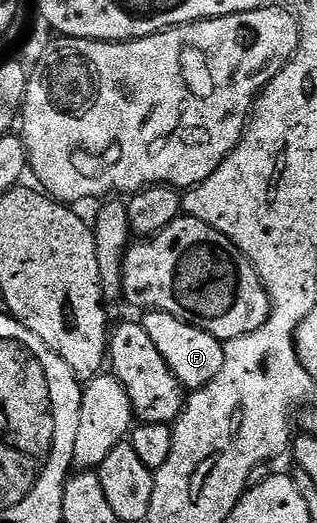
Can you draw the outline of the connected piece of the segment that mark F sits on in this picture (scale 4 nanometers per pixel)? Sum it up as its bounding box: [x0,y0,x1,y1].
[140,309,226,391]

